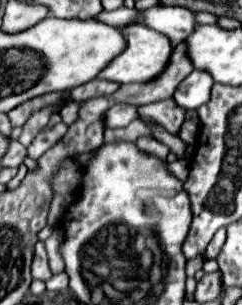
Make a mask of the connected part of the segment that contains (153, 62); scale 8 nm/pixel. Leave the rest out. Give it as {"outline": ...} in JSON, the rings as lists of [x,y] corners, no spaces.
{"outline":[[[132,25],[122,29],[124,37],[126,37],[126,51],[120,53],[102,73],[98,73],[100,79],[106,81],[114,81],[114,83],[142,83],[142,81],[152,81],[152,77],[160,77],[160,73],[164,73],[164,65],[168,65],[168,57],[172,55],[172,41],[168,41],[168,37],[156,33],[154,29],[146,29],[144,25]]]}

